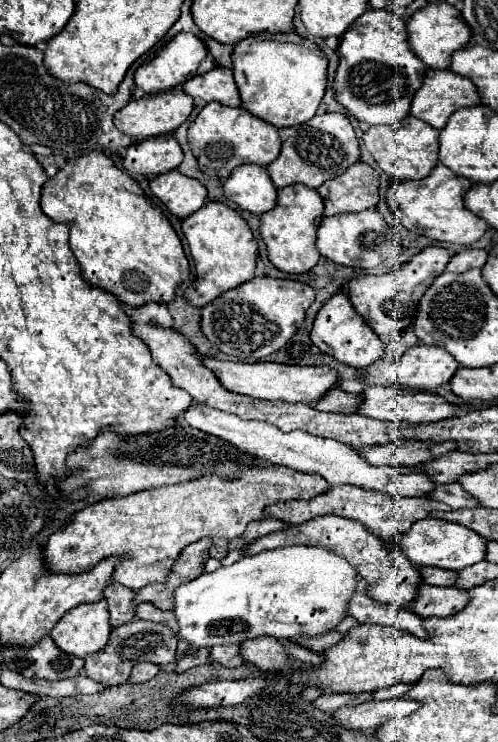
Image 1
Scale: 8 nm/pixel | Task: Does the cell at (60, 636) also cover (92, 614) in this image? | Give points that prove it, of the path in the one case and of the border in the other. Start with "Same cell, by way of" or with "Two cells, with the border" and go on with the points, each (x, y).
Same cell, by way of (82, 631)

